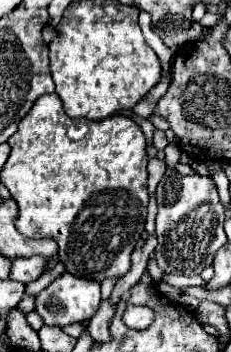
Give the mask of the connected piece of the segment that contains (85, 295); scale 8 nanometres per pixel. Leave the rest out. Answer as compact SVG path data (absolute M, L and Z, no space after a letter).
M63 273L37 295L37 313L45 325L71 325L89 321L101 303L101 285L91 279Z

